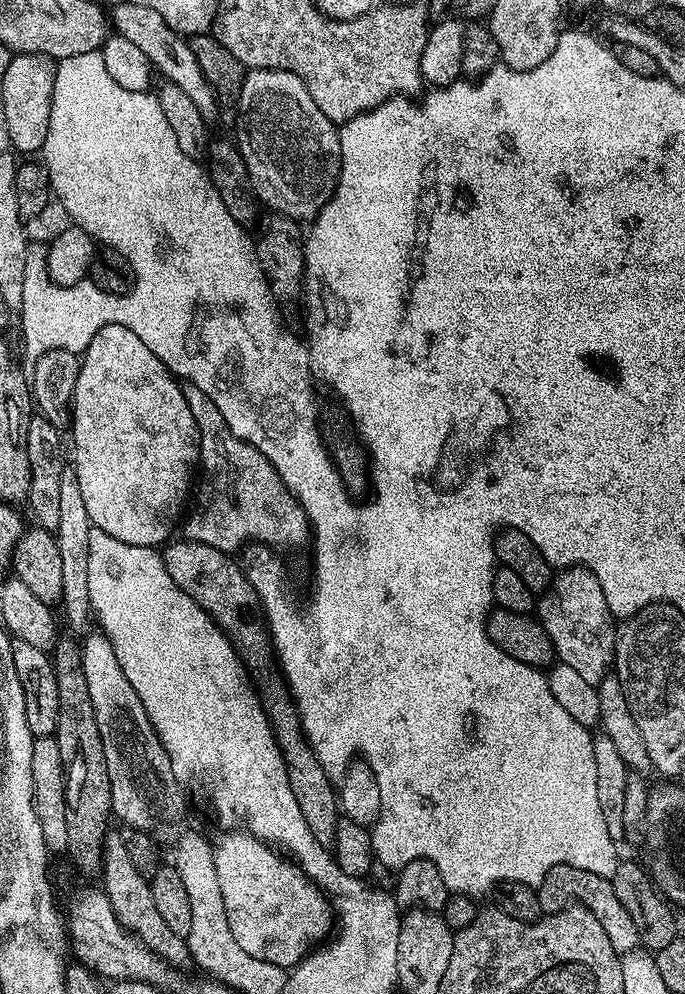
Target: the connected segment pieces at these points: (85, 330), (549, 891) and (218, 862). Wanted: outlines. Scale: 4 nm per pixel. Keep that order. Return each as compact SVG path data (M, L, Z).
M92 279L70 286L64 292L48 292L48 296L28 296L28 288L22 286L22 306L18 313L20 336L24 339L24 352L29 361L36 361L47 352L70 350L82 354L90 346L90 338L110 324L108 294Z
M565 867L552 868L548 872L548 879L543 880L536 888L536 897L540 903L540 911L544 914L559 912L562 906L573 902L583 904L594 914L594 918L598 918L598 922L602 922L602 930L606 930L610 938L610 946L614 946L614 950L618 953L634 952L641 947L638 926L634 926L629 912L626 911L626 906L618 902L618 894L614 894L611 879L595 876L592 872L580 875Z
M228 830L228 833L220 841L215 841L212 849L212 853L214 854L214 870L218 870L218 886L222 890L222 902L226 906L226 918L230 922L230 934L234 934L234 939L238 941L238 946L242 946L242 950L246 950L246 954L250 954L252 960L259 960L261 965L268 966L268 964L273 964L276 968L291 970L295 968L303 956L308 955L313 945L323 941L328 936L326 935L328 931L330 933L333 931L334 909L329 897L321 891L319 885L313 883L291 859L285 858L286 860L283 860L274 849L267 848L264 844L267 843L261 837L254 836L247 830Z

